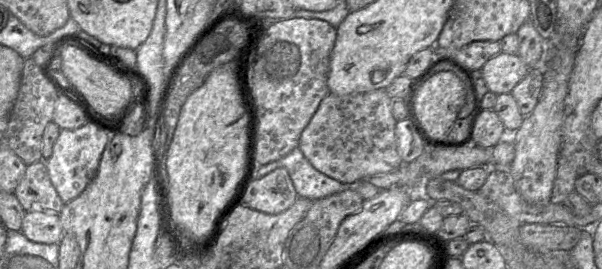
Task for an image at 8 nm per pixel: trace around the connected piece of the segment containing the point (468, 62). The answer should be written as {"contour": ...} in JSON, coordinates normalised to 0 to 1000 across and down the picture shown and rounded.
{"contour":[[[786,152],[764,182],[724,186],[723,208],[741,208],[764,230],[784,264],[799,257],[802,242],[816,216],[832,193],[829,152]]]}

